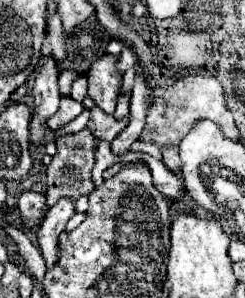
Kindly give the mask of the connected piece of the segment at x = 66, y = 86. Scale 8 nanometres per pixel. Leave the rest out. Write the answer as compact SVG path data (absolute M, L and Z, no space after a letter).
M63 70L59 74L59 90L61 90L61 96L69 96L71 94L71 84L73 84L75 78L77 78L77 74L73 70Z

